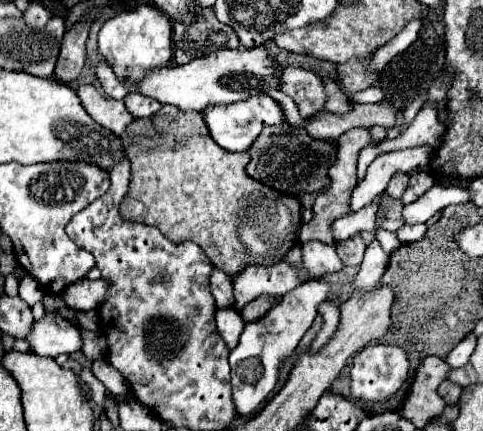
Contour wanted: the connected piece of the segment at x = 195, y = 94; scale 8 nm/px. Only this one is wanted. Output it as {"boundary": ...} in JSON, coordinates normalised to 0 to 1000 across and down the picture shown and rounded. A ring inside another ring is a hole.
{"boundary":[[[549,109],[528,114],[458,114],[433,123],[424,132],[395,137],[383,151],[313,160],[296,188],[246,188],[234,160],[209,142],[197,151],[197,174],[213,202],[213,211],[234,230],[255,230],[263,216],[296,216],[313,230],[325,230],[337,244],[362,244],[366,253],[416,258],[429,244],[453,239],[487,239],[520,216],[540,216],[540,206],[582,206],[582,179],[573,169],[569,142],[553,132]]]}

